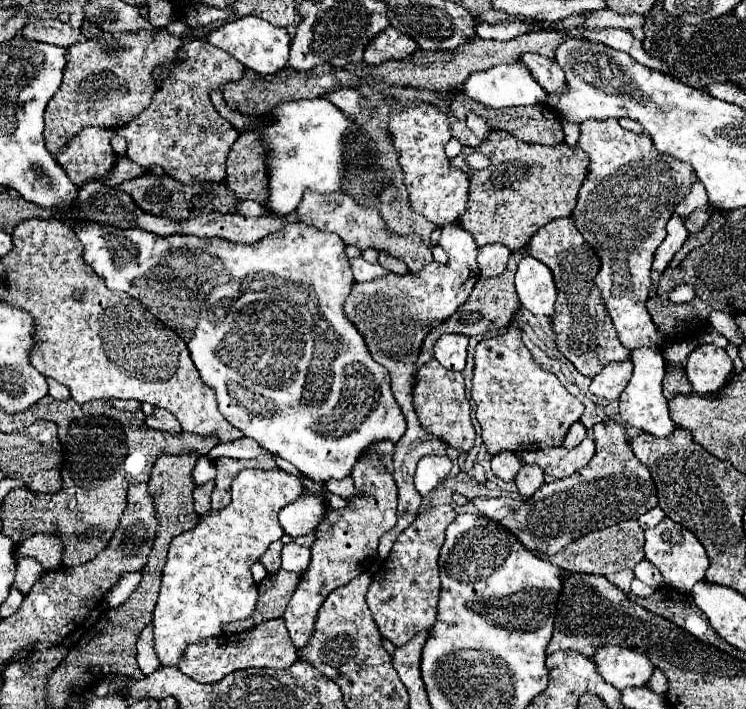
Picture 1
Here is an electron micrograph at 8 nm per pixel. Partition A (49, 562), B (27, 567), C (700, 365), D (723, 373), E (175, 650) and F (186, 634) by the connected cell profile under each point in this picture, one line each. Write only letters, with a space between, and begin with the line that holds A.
A
B
C D
E F

